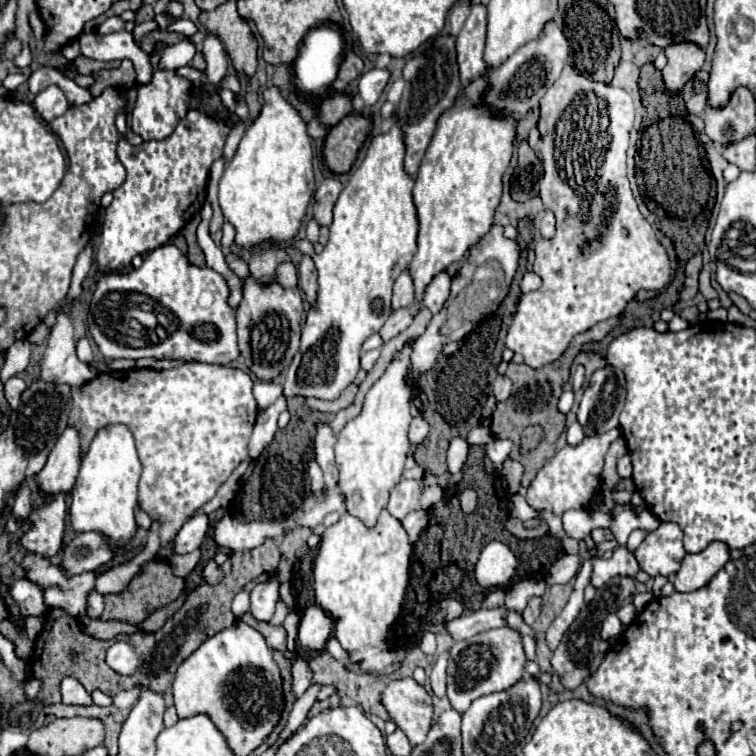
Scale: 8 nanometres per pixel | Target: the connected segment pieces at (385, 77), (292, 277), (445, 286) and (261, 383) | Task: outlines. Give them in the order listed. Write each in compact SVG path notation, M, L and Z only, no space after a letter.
M371 68L369 72L361 74L359 78L359 96L365 100L367 106L375 104L377 98L381 96L381 92L385 90L387 82L389 82L389 70L383 68Z
M284 262L277 268L277 282L281 282L285 288L293 288L298 285L298 273L293 262Z
M447 272L437 274L425 288L423 292L423 300L421 304L427 306L433 314L437 314L441 310L441 306L445 304L447 296L449 296L449 284L451 284L451 276Z
M257 380L253 384L252 391L258 407L268 408L273 404L273 400L277 400L282 395L283 386L281 384L273 384L273 382L265 382L265 380Z

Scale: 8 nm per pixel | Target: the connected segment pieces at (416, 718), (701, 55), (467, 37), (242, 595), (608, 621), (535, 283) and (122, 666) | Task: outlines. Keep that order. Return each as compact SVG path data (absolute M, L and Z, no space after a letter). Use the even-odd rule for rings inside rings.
M413 678L393 680L383 692L381 702L397 728L407 734L411 746L417 746L427 738L433 718L431 694Z
M681 42L677 46L667 46L667 66L663 68L663 82L665 90L675 96L681 94L683 86L695 76L697 70L701 70L705 62L705 52L699 46L693 46L691 42Z
M475 4L471 8L471 16L457 36L457 64L461 82L469 82L469 78L477 78L477 74L485 74L485 30L487 30L487 8L483 4Z
M241 590L241 592L237 592L235 594L235 598L233 598L233 614L239 618L243 612L247 612L249 610L249 592L245 592L245 590Z
M609 614L601 626L601 638L611 640L611 638L619 638L623 634L623 624L617 618L617 614Z
M527 272L521 280L521 292L531 292L531 290L537 290L541 286L541 278L537 278L537 274L533 272Z
M115 642L107 650L107 664L117 672L125 676L133 676L141 664L141 656L129 642Z

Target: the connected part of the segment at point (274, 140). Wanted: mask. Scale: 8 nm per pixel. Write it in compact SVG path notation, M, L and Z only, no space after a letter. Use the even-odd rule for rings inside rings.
M277 86L263 90L263 106L245 130L235 156L225 164L219 182L219 206L237 230L235 244L255 246L295 238L313 196L313 148L307 124Z

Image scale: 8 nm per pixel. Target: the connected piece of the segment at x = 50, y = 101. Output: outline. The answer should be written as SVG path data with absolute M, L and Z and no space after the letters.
M45 88L45 90L41 90L35 96L33 106L39 112L39 116L43 120L47 120L47 122L51 122L53 118L61 116L69 108L67 98L65 98L65 94L63 94L61 88Z

